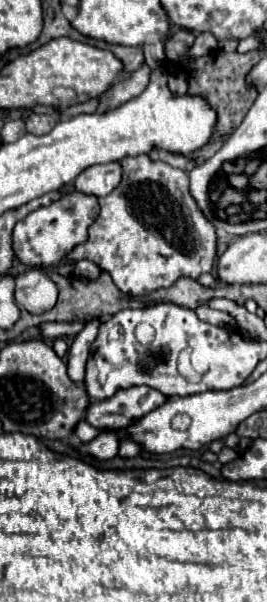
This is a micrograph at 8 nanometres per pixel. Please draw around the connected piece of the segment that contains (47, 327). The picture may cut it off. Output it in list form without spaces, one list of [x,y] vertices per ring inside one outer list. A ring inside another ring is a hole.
[[[43,322],[41,326],[41,338],[43,340],[53,340],[61,336],[75,336],[83,324],[63,324],[63,322]]]

